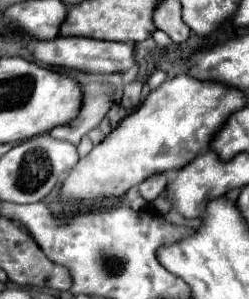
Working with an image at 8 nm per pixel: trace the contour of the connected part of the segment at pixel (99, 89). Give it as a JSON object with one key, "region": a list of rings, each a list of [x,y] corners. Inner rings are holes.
{"region":[[[83,83],[83,107],[79,115],[69,123],[61,125],[51,131],[53,139],[65,139],[73,145],[79,145],[81,137],[87,135],[93,127],[99,125],[99,121],[105,117],[109,107],[113,105],[111,87],[107,83]]]}

